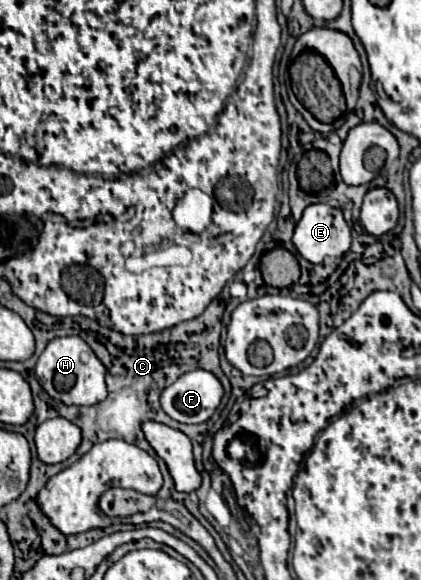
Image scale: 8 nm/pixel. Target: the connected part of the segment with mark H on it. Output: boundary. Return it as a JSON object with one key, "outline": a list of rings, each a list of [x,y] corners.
{"outline":[[[77,335],[55,337],[53,341],[49,341],[35,365],[35,377],[39,379],[41,387],[53,399],[63,401],[65,405],[95,405],[103,401],[107,397],[105,373],[107,369],[97,359],[93,349]]]}

